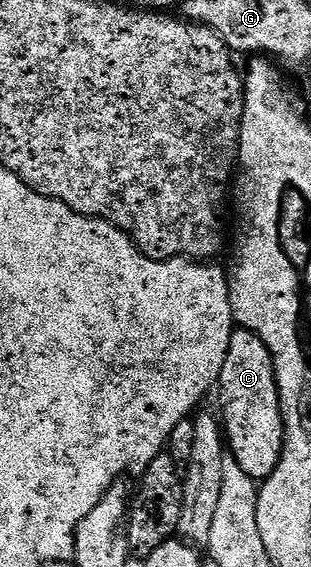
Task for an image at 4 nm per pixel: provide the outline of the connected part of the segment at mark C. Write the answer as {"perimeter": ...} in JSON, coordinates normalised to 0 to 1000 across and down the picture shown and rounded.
{"perimeter":[[[756,578],[733,633],[695,693],[714,698],[707,743],[746,806],[807,840],[839,852],[887,831],[920,780],[920,750],[907,744],[907,713],[881,660],[881,635],[862,612],[807,580]]]}

